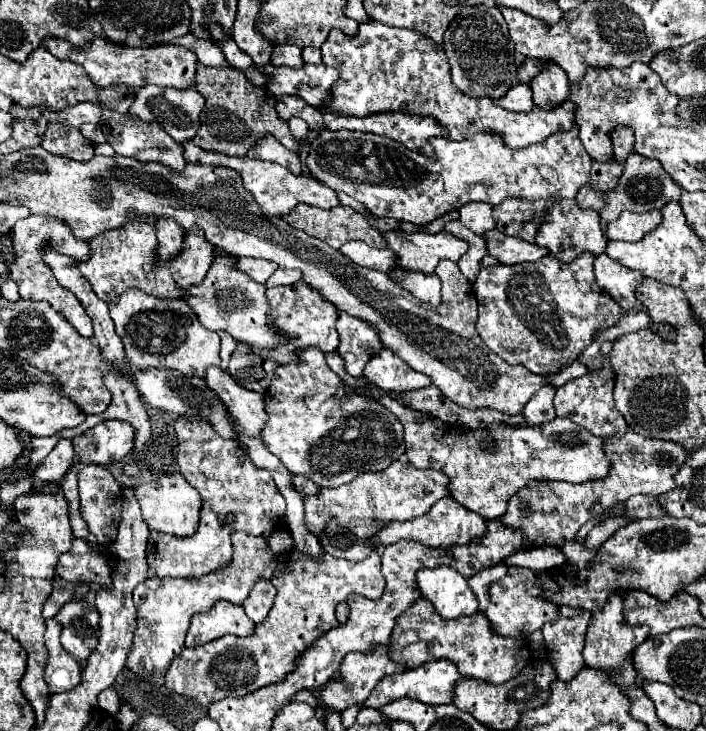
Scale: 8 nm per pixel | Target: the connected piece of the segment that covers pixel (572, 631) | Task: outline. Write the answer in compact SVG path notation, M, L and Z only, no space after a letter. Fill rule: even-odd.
M559 606L559 618L545 624L541 630L549 662L555 668L557 678L563 682L571 680L585 666L581 650L589 622L589 612L571 606Z

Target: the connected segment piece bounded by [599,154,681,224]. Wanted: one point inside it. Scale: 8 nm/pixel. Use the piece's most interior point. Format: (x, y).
(644, 186)

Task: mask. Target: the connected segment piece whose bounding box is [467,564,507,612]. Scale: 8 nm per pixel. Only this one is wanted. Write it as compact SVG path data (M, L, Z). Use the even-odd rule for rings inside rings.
M497 564L493 568L485 568L477 574L473 574L471 578L467 578L469 582L469 588L475 592L477 596L477 602L479 602L479 612L485 612L487 610L487 604L489 604L489 586L497 580L501 580L503 576L507 574L507 566L505 564Z

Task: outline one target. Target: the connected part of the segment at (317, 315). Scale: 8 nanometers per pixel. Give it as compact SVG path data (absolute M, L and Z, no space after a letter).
M299 280L291 286L269 288L267 300L269 300L269 320L275 326L275 332L287 340L273 348L251 346L253 354L271 358L277 364L289 364L289 362L295 362L299 358L299 352L305 350L307 346L317 346L323 352L337 350L337 344L339 344L339 334L335 330L337 308L333 308L333 304L329 304L319 292L313 292L313 288L309 288L309 284Z

